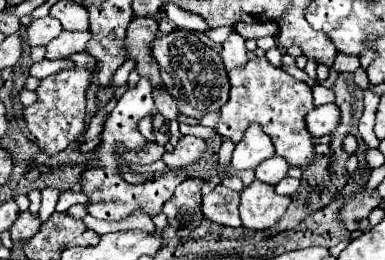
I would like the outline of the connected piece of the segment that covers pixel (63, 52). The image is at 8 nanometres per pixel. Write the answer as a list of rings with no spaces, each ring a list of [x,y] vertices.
[[[63,32],[61,36],[57,36],[47,44],[45,58],[57,60],[57,58],[67,58],[75,52],[83,52],[89,40],[91,40],[91,32]]]

